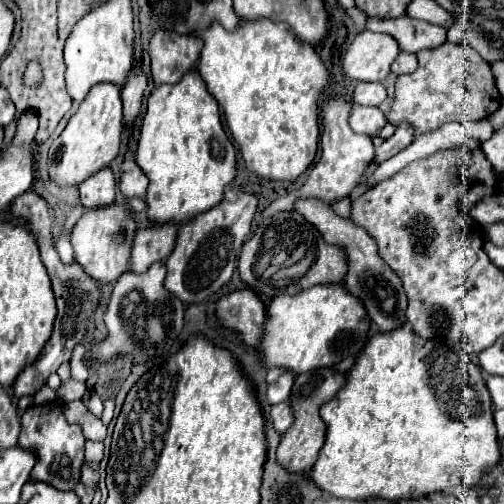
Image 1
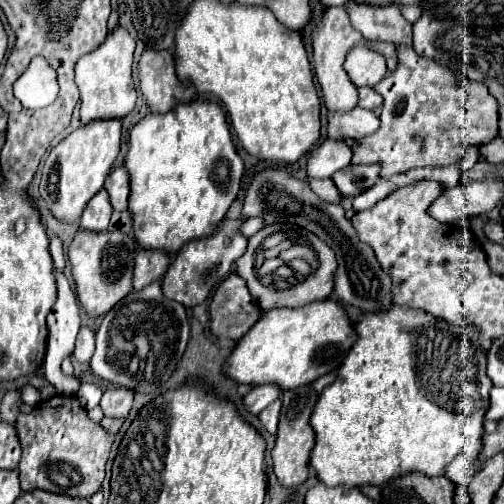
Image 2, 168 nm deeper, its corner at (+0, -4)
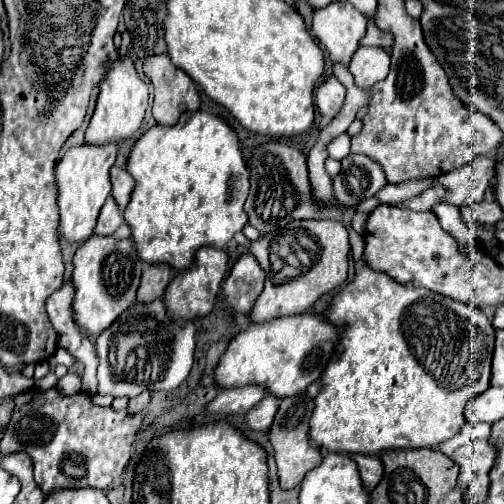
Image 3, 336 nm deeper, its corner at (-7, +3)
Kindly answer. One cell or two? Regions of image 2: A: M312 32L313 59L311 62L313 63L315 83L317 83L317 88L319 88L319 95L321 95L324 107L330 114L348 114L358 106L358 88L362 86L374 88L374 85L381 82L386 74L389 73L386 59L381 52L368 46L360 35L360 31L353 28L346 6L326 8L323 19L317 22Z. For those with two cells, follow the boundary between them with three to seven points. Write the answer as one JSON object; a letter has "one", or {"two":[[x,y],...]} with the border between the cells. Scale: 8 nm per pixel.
{"A":{"two":[[364,42],[360,41],[355,44],[346,53],[342,65],[348,78],[358,87]]}}

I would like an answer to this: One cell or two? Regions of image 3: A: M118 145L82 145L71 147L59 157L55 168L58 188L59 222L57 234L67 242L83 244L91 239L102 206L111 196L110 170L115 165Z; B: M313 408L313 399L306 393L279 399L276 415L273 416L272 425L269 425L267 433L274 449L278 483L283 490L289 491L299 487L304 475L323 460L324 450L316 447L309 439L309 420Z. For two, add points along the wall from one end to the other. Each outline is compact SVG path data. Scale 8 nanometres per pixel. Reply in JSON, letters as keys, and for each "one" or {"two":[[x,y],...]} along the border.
{"A":"one","B":"one"}

